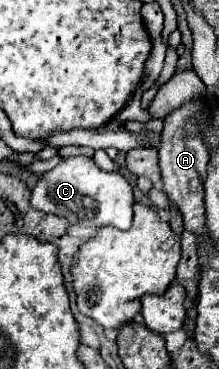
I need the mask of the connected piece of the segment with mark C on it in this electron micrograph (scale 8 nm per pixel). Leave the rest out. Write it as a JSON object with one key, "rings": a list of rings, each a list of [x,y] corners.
{"rings":[[[68,157],[62,159],[52,171],[42,173],[32,187],[30,205],[38,211],[52,213],[58,217],[68,219],[70,223],[100,227],[100,225],[112,225],[122,231],[130,229],[132,225],[132,187],[130,183],[116,171],[108,173],[102,171],[92,157]]]}

